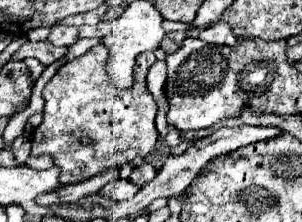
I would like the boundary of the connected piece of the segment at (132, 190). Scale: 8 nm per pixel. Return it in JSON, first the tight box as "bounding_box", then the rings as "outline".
{"bounding_box":[100,178,140,200],"outline":[[[118,178],[118,180],[112,180],[112,182],[108,182],[102,190],[100,190],[100,194],[102,196],[108,196],[108,198],[114,198],[114,200],[128,200],[128,198],[132,198],[132,196],[136,196],[136,192],[138,192],[140,188],[132,182],[132,180],[122,180],[122,178]]]}

